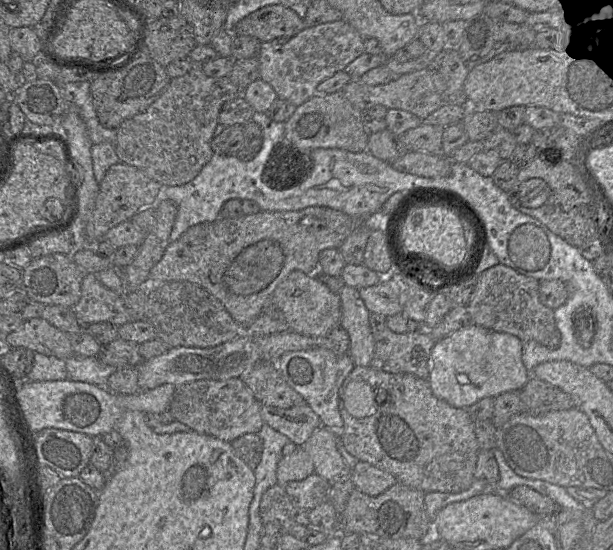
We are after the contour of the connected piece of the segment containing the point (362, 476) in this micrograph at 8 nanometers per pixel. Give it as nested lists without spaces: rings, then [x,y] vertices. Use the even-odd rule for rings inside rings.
[[[358,461],[350,473],[355,489],[369,496],[377,496],[397,482],[390,473],[363,461]]]

